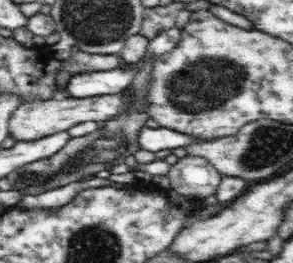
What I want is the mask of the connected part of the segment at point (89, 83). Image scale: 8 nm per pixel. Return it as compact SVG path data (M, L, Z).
M130 64L128 70L120 68L109 71L72 74L67 91L73 98L90 98L98 95L121 94L131 83L139 64Z

